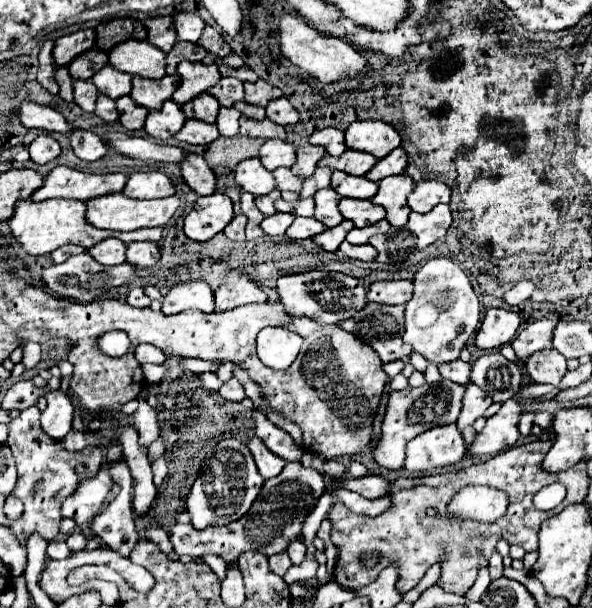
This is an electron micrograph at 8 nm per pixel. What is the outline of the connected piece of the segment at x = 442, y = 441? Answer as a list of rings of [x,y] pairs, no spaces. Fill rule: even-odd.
[[[455,424],[443,428],[431,428],[407,444],[405,470],[415,472],[433,472],[443,466],[457,464],[467,454],[461,432]]]

